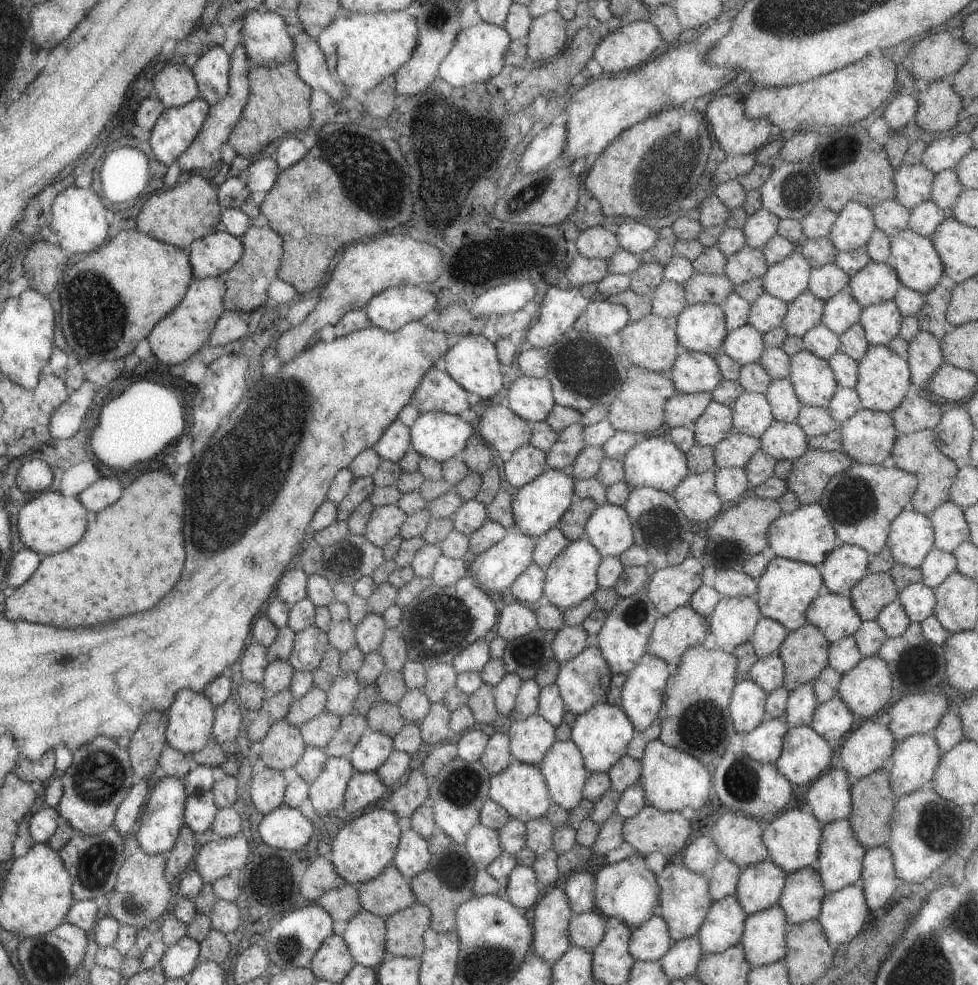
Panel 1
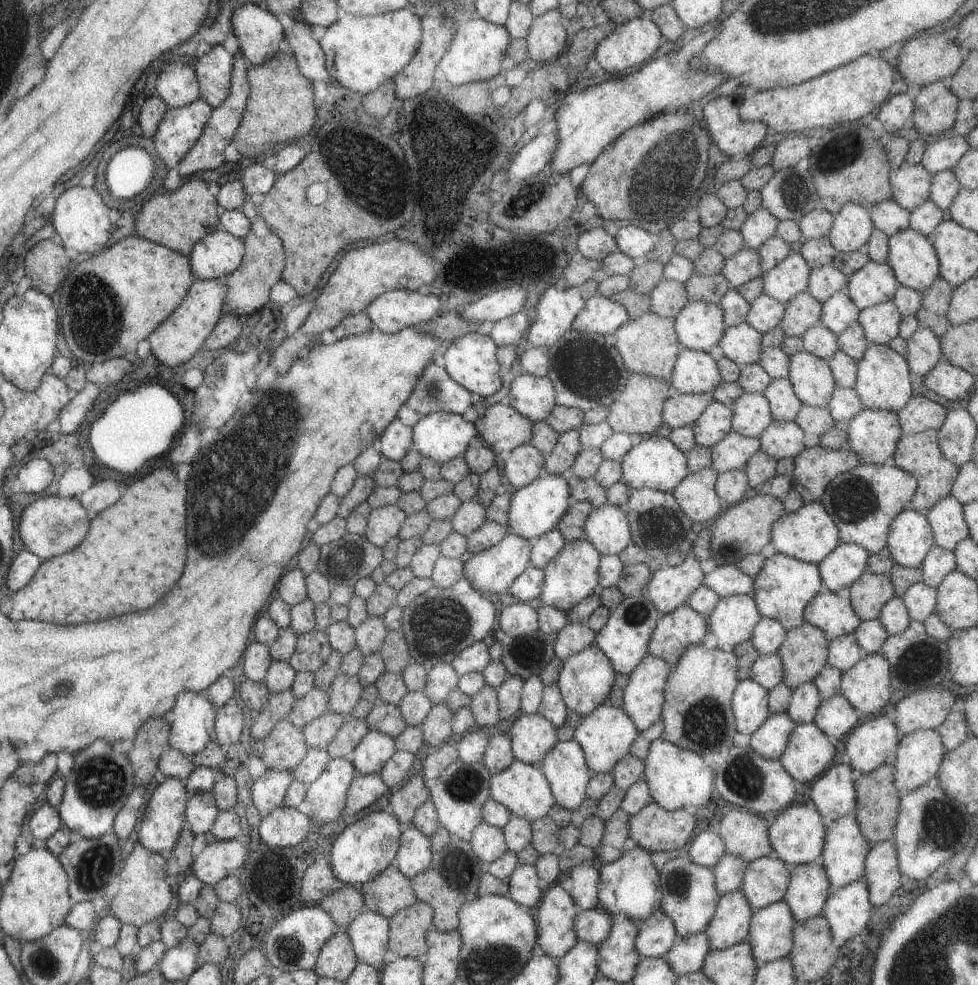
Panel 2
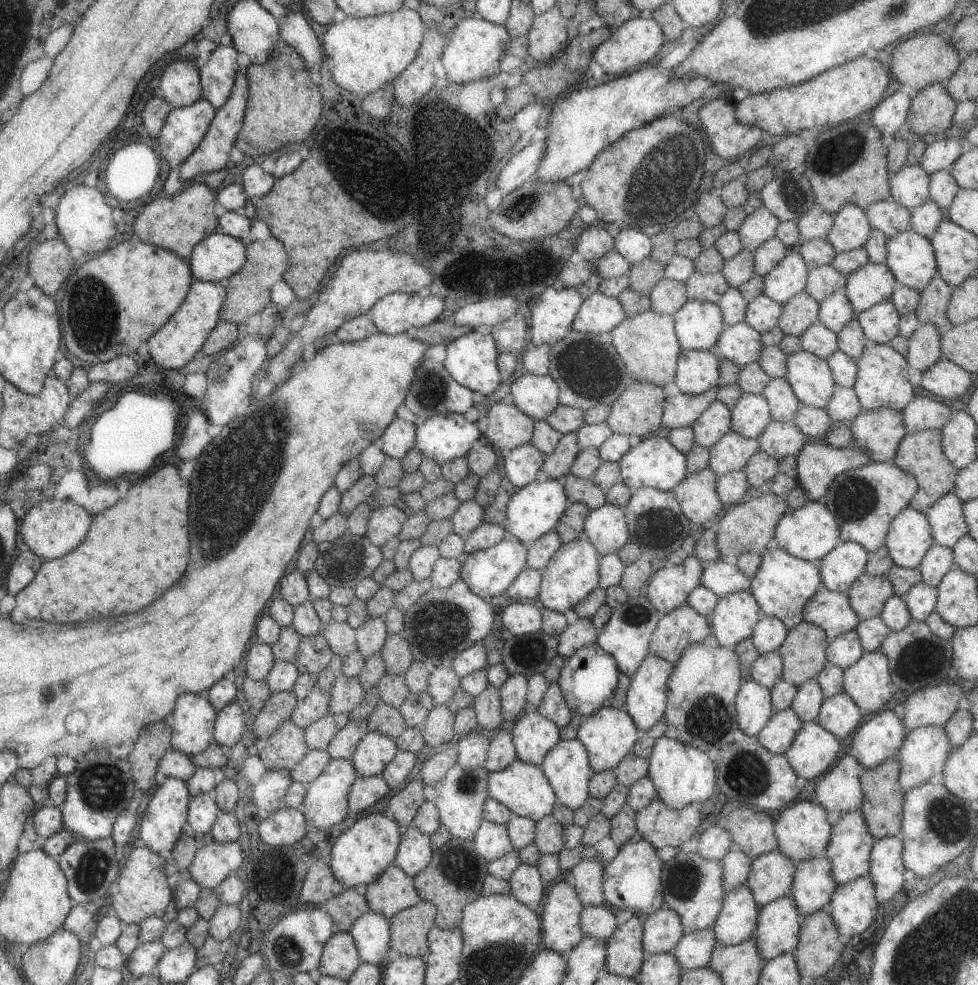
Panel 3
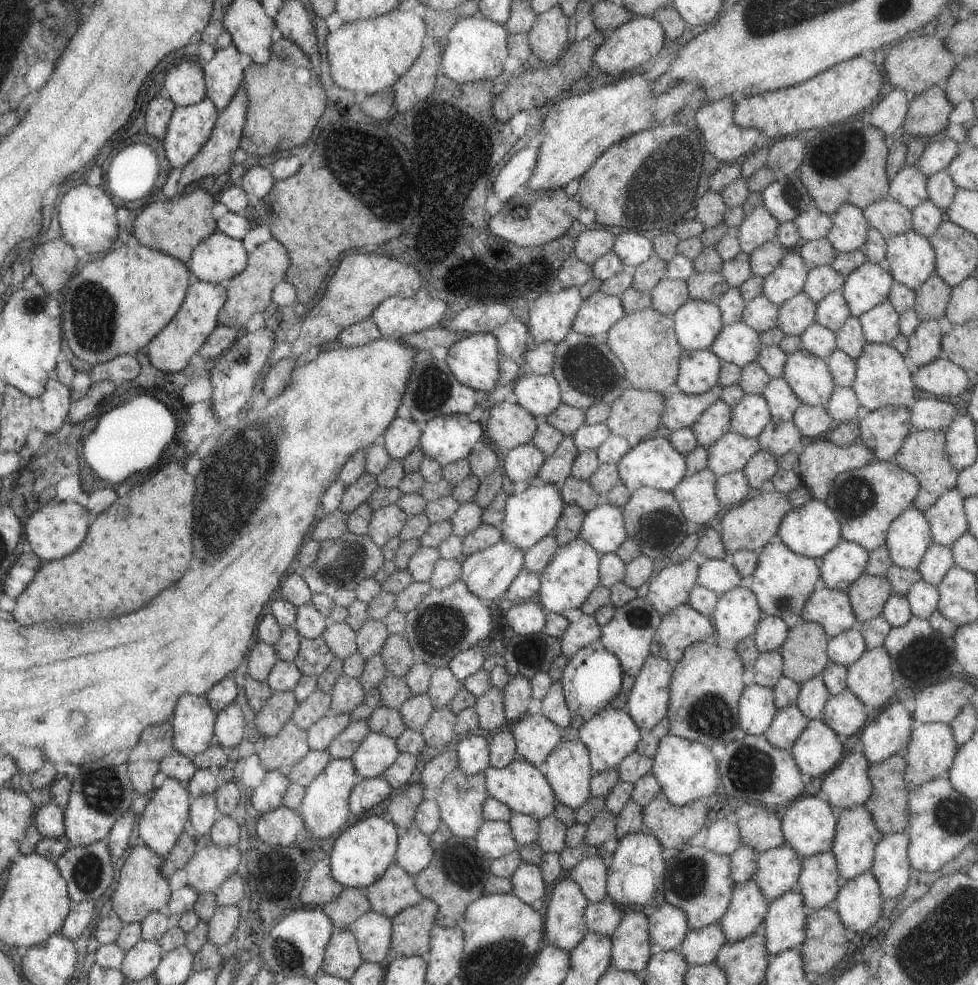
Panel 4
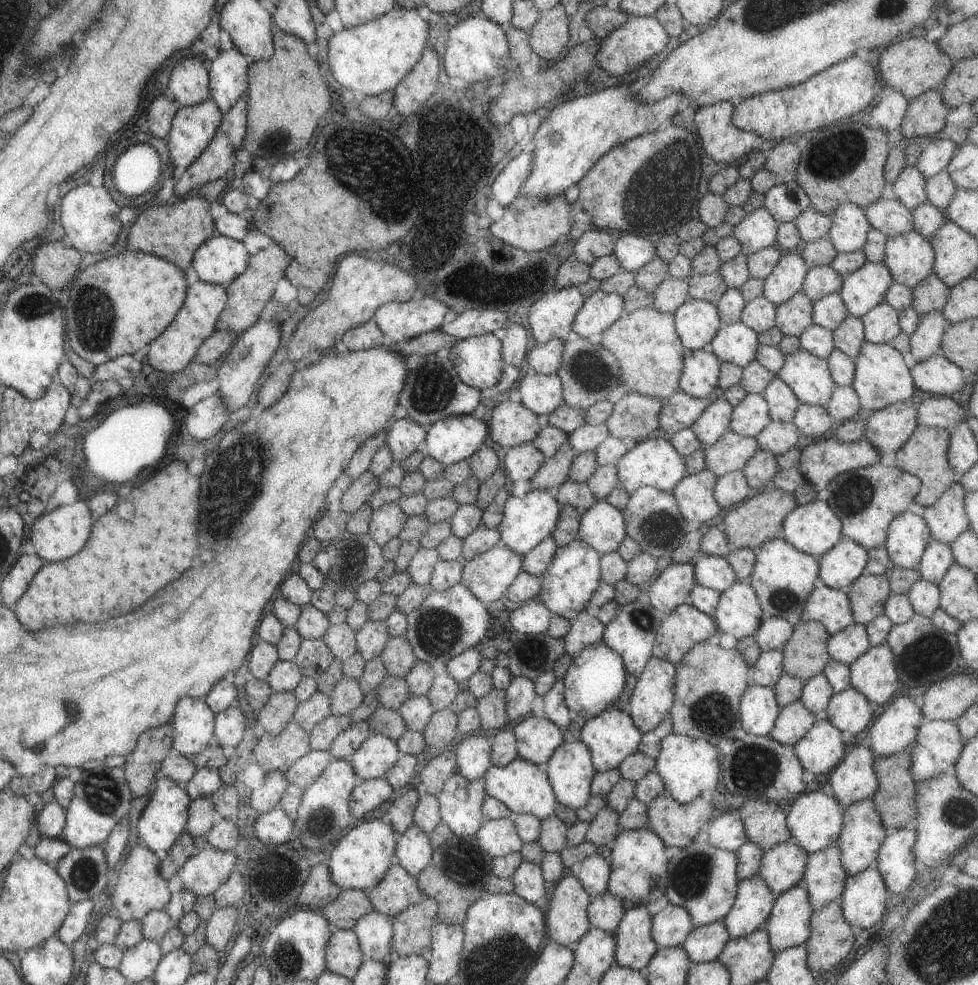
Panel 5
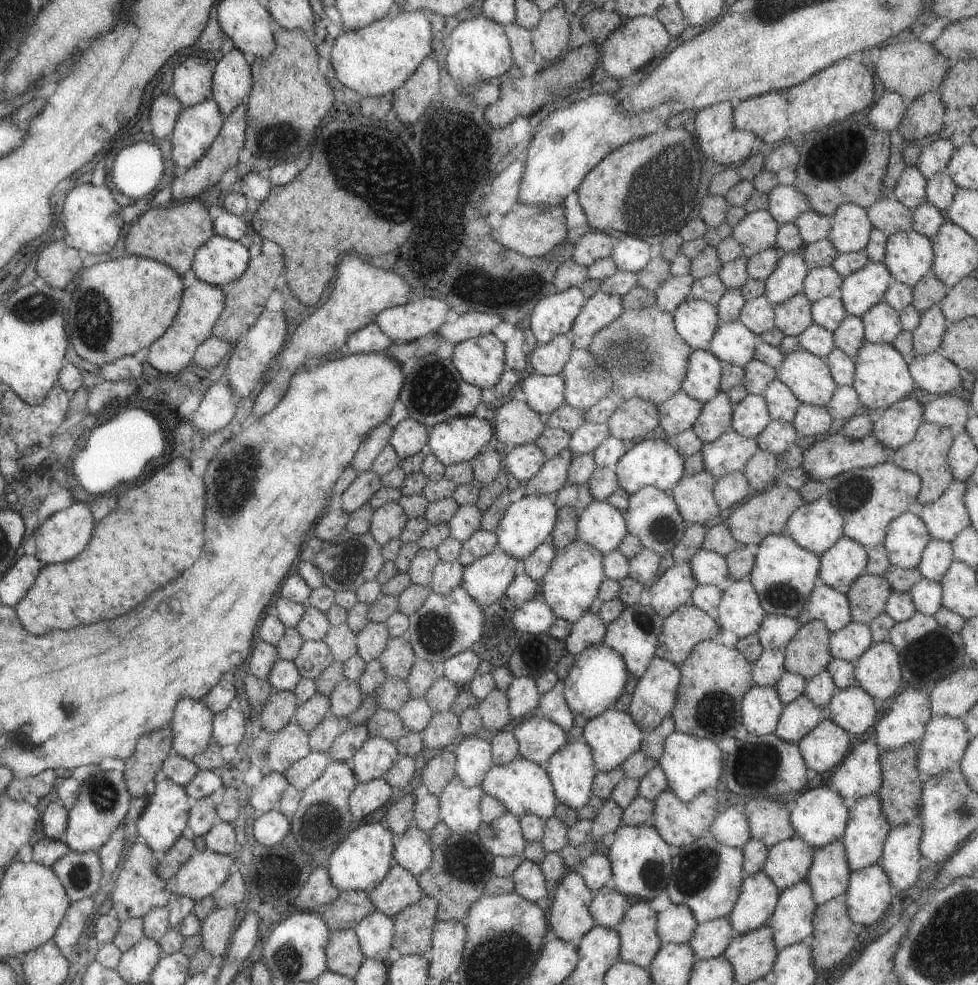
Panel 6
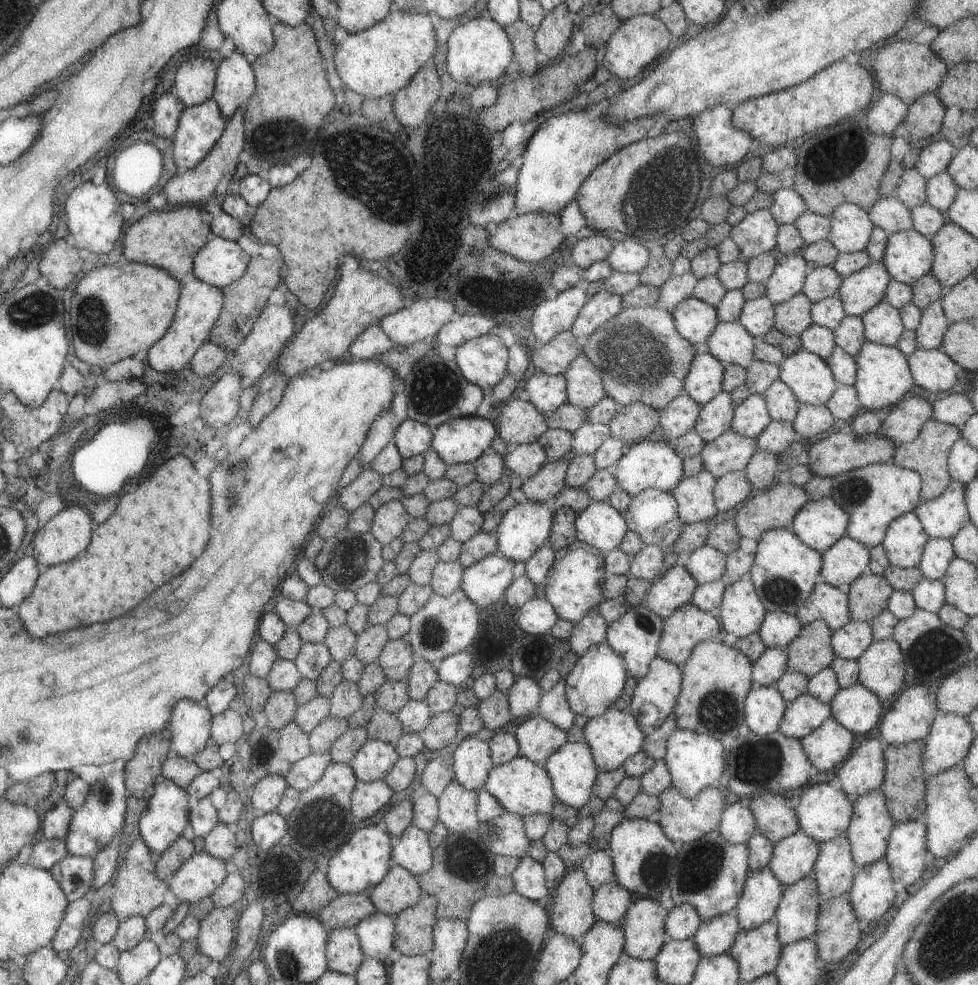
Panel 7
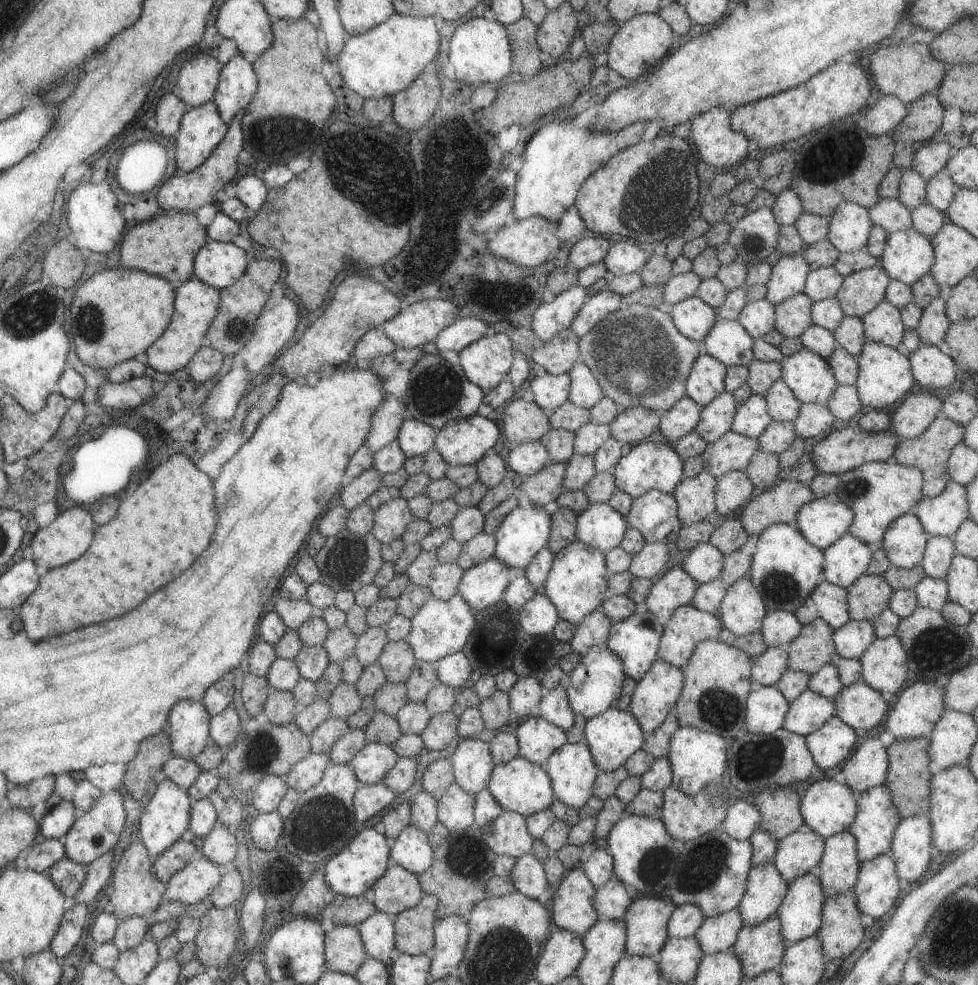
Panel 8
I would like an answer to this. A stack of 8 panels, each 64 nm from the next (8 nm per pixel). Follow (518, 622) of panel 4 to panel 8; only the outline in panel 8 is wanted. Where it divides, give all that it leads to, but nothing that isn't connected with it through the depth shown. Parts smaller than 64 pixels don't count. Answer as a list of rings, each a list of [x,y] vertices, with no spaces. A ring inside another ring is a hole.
[[[536,592],[518,610],[519,626],[527,636],[549,634],[558,619],[557,611],[549,599],[542,593]]]

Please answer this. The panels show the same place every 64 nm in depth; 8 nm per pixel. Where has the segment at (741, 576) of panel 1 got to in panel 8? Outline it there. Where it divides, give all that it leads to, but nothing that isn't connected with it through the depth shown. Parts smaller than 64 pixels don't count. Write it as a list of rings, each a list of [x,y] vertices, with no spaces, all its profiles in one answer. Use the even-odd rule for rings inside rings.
[[[707,542],[699,543],[688,551],[680,567],[696,583],[703,584],[718,578],[724,555]]]

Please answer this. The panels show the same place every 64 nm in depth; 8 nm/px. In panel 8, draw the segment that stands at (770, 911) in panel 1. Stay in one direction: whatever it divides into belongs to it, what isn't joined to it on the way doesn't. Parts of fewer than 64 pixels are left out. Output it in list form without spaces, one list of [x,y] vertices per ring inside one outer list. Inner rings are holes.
[[[811,872],[788,884],[775,914],[780,922],[780,935],[786,948],[817,932],[824,897],[818,877]]]

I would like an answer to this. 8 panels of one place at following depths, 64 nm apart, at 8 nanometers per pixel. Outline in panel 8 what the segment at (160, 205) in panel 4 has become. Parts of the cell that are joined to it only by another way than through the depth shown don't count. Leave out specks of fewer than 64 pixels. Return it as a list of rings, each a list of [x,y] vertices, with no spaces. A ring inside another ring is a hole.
[[[166,210],[130,227],[119,241],[116,264],[164,278],[175,290],[192,278],[192,260],[207,241],[205,229],[197,223],[193,213]]]

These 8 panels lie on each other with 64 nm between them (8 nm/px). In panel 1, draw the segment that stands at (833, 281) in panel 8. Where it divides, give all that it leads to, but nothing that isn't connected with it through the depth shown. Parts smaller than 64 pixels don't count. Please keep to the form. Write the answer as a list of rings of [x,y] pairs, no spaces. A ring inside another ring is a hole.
[[[827,263],[811,269],[806,289],[819,300],[826,301],[848,284],[849,275],[837,268],[835,263]]]

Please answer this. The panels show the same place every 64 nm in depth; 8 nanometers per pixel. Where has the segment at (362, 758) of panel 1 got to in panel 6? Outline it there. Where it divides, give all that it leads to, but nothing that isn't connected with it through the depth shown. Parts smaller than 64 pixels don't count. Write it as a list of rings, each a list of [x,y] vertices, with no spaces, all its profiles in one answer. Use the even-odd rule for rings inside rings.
[[[368,736],[346,763],[362,783],[381,778],[399,757],[393,741]]]

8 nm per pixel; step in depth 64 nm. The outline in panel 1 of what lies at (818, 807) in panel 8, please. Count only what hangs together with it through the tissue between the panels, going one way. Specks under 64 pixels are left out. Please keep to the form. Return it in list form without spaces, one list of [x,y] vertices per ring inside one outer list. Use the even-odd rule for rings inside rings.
[[[797,808],[785,809],[770,819],[767,828],[761,833],[762,843],[767,849],[769,859],[789,874],[813,865],[819,854],[822,827],[823,825],[809,812]]]

